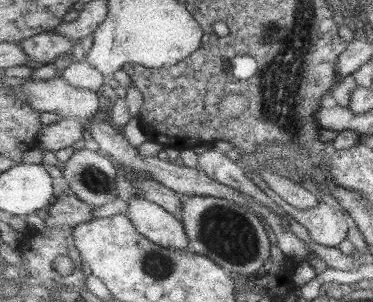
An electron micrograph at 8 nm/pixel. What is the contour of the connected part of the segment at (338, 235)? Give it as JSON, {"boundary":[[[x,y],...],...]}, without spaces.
{"boundary":[[[260,184],[262,190],[272,201],[280,206],[296,222],[303,225],[310,238],[329,248],[339,246],[343,240],[347,240],[349,228],[355,225],[355,220],[328,198],[321,201],[317,208],[299,210],[290,203],[286,203],[280,196]]]}

